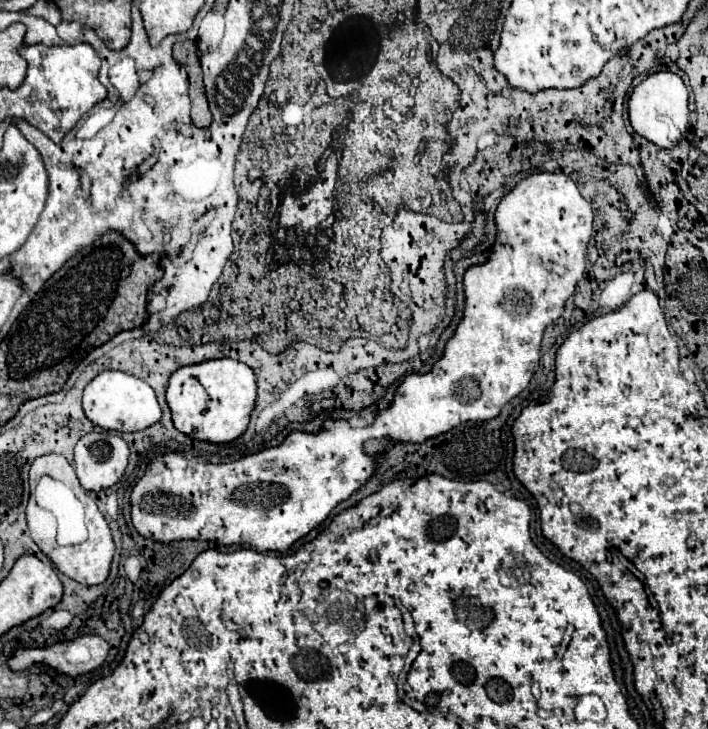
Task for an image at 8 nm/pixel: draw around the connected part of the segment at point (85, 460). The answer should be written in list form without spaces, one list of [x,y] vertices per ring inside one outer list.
[[[114,432],[84,434],[76,442],[76,448],[74,448],[74,468],[76,468],[80,484],[90,492],[100,492],[104,488],[114,486],[122,478],[122,474],[126,470],[128,454],[130,454],[130,450],[128,450],[126,442]]]

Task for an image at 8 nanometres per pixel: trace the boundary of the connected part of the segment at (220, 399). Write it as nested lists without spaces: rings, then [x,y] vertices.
[[[232,358],[182,366],[182,370],[170,376],[166,402],[172,412],[172,422],[182,434],[204,442],[232,442],[248,426],[256,402],[256,378],[250,366]]]

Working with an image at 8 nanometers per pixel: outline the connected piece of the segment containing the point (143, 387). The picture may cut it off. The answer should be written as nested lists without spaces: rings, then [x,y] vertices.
[[[114,370],[100,372],[86,386],[82,396],[82,408],[86,418],[92,420],[96,426],[104,430],[114,430],[114,432],[144,430],[162,418],[162,410],[158,406],[154,390],[144,380],[130,376],[126,372],[114,372]]]

